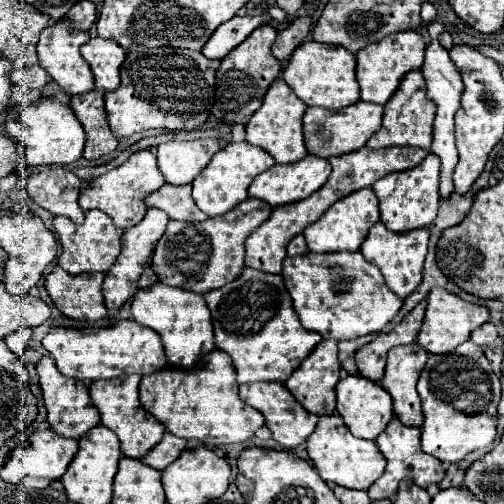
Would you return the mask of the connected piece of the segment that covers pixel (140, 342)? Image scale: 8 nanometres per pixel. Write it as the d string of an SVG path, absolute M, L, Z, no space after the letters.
M119 321L113 327L105 329L63 329L53 327L51 333L45 335L43 347L55 359L57 369L79 381L97 381L111 379L123 375L151 375L159 369L167 367L163 343L153 329L139 325L137 321Z

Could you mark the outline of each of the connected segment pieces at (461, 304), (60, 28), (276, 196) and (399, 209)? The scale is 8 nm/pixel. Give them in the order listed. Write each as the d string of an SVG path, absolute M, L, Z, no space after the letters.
M435 287L429 291L429 297L427 297L427 313L425 313L425 321L421 325L421 331L417 335L417 343L427 353L443 355L443 353L453 351L463 341L467 341L471 331L475 327L481 327L485 321L489 321L489 309L487 307L467 303L461 297L445 291L443 287Z
M59 21L41 33L41 39L37 45L39 63L59 83L59 87L63 91L67 91L69 95L87 93L95 87L93 85L93 73L91 73L87 61L79 53L81 45L85 45L87 41L89 41L89 33L67 33L67 21Z
M307 155L305 159L291 163L291 165L273 165L271 169L263 171L259 177L255 177L255 181L249 185L249 195L255 199L261 199L265 203L269 203L271 207L277 205L287 205L287 203L295 203L299 199L309 197L311 193L315 193L317 189L321 189L327 181L331 173L331 165L327 159L323 157L315 157L315 155Z
M429 153L425 161L407 171L397 171L375 181L373 191L381 205L381 221L395 233L427 227L437 217L439 209L439 157Z

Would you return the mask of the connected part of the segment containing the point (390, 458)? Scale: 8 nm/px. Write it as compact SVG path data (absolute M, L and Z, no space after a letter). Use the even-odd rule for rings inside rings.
M393 417L393 419L389 421L387 429L377 437L375 443L377 443L379 451L385 455L387 467L385 467L385 473L367 489L369 499L373 499L373 501L385 499L385 497L387 497L387 499L393 499L395 493L397 493L399 481L405 479L405 477L411 477L411 479L415 481L415 485L419 485L419 487L423 487L423 489L427 489L431 483L433 483L433 485L439 485L439 483L443 481L443 477L445 477L443 463L441 463L439 459L435 459L435 457L431 457L431 455L427 455L427 453L421 451L421 445L419 445L419 443L421 443L421 429L417 429L417 427L407 427L407 425L403 425L397 417Z

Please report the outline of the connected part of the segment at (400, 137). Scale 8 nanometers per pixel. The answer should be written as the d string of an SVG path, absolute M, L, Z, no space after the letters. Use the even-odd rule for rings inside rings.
M421 69L409 71L403 77L395 95L385 103L385 115L383 115L381 129L365 145L371 149L393 147L393 145L411 145L411 147L429 149L431 137L433 137L433 117L435 117L435 103L427 97L425 77Z

